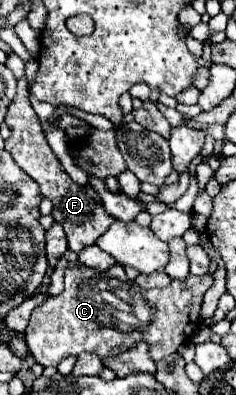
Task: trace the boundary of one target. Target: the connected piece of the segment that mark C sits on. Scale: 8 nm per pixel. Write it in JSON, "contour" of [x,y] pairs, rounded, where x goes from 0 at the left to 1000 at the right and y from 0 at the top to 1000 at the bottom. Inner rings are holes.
{"contour":[[[301,661],[275,681],[275,737],[208,752],[131,792],[106,838],[123,894],[157,919],[208,929],[250,924],[250,914],[292,899],[343,894],[411,894],[419,909],[470,909],[614,863],[640,909],[665,919],[742,894],[758,873],[792,868],[835,838],[860,747],[894,722],[903,696],[801,696],[784,711],[725,711],[725,722],[691,732],[614,737],[530,696],[513,671],[411,686],[335,661]],[[589,787],[640,792],[623,818],[597,818]]]}

